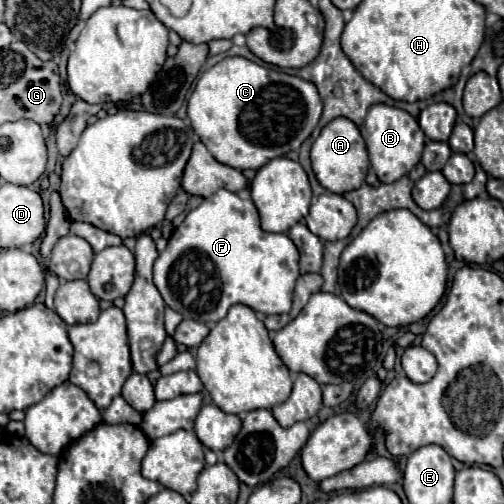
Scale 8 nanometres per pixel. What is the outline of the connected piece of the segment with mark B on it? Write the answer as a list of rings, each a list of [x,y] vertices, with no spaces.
[[[376,103],[368,109],[368,115],[362,127],[362,137],[368,147],[372,169],[376,171],[382,183],[394,183],[402,175],[410,173],[410,169],[420,161],[422,149],[426,143],[426,135],[420,131],[418,121],[408,111],[390,107],[386,103]]]

